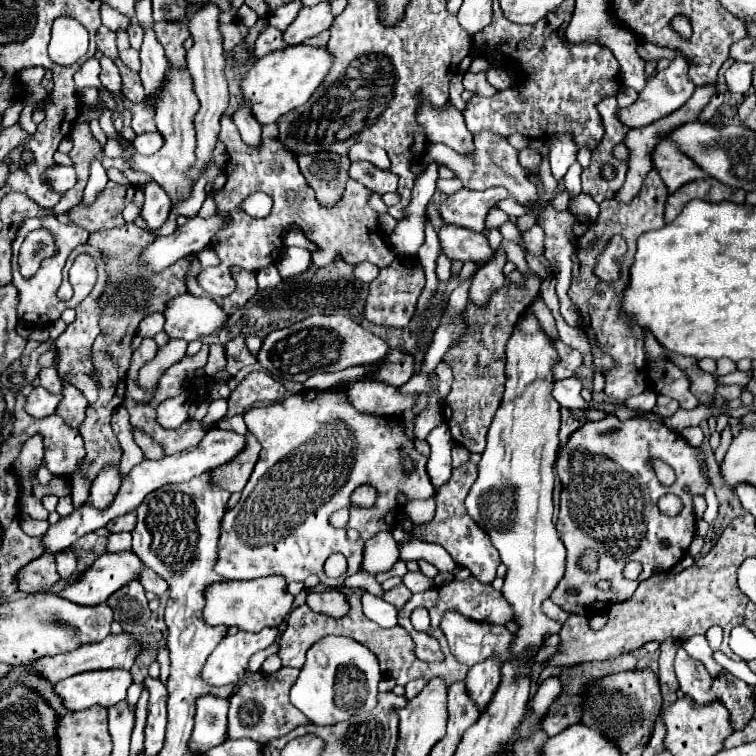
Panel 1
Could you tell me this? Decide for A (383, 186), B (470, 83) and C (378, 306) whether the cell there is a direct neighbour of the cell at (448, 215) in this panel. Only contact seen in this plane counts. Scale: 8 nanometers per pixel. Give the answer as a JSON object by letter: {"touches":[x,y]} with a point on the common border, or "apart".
{"A":"apart","B":"apart","C":"apart"}

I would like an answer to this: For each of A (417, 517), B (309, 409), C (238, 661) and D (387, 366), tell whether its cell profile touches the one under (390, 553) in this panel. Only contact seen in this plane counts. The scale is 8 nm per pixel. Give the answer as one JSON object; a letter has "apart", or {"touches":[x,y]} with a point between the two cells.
{"A":"apart","B":{"touches":[366,541]},"C":"apart","D":"apart"}

